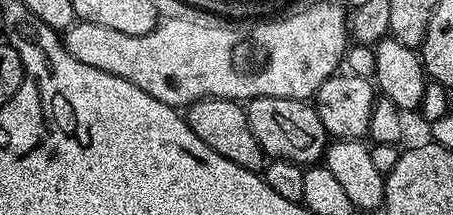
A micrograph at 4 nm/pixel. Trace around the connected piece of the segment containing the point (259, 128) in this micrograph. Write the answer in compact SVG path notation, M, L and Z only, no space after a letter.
M259 96L256 100L246 101L245 107L249 130L253 130L253 138L257 138L264 157L291 160L304 166L318 165L324 159L329 137L325 126L321 126L321 118L308 101Z

